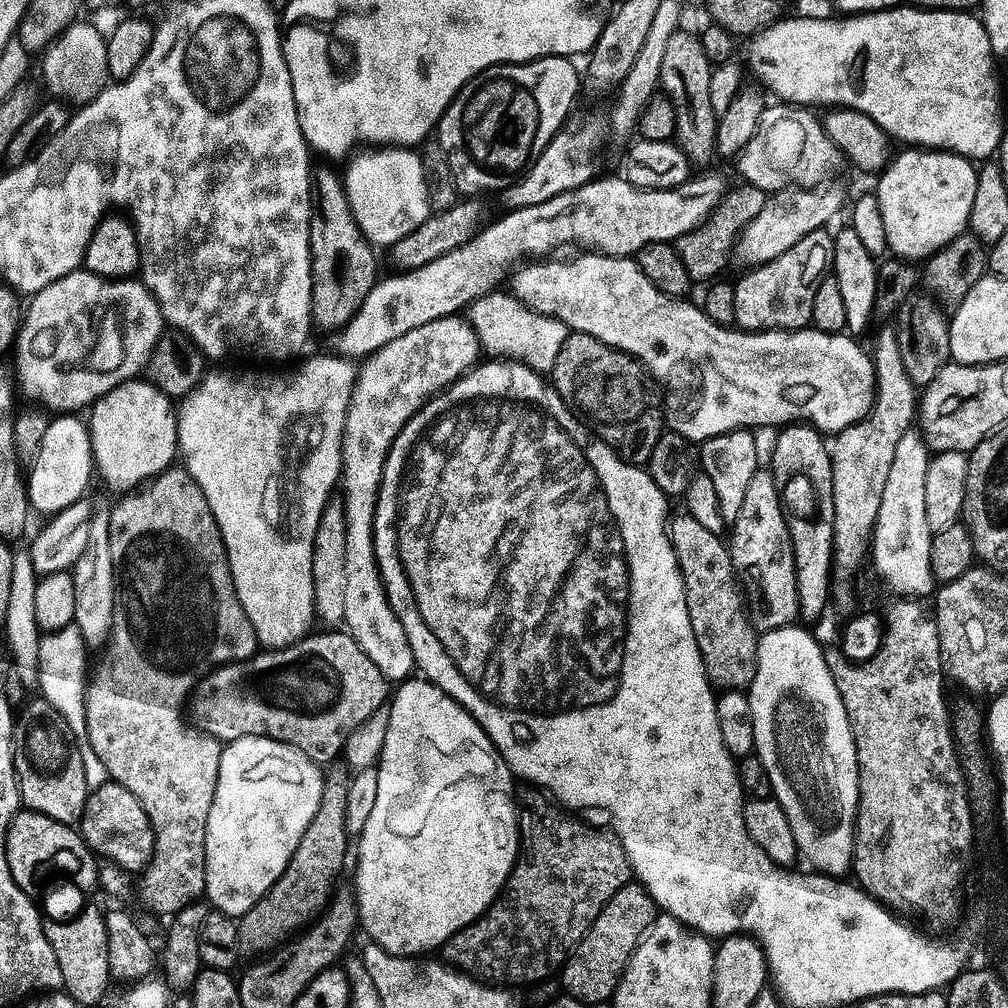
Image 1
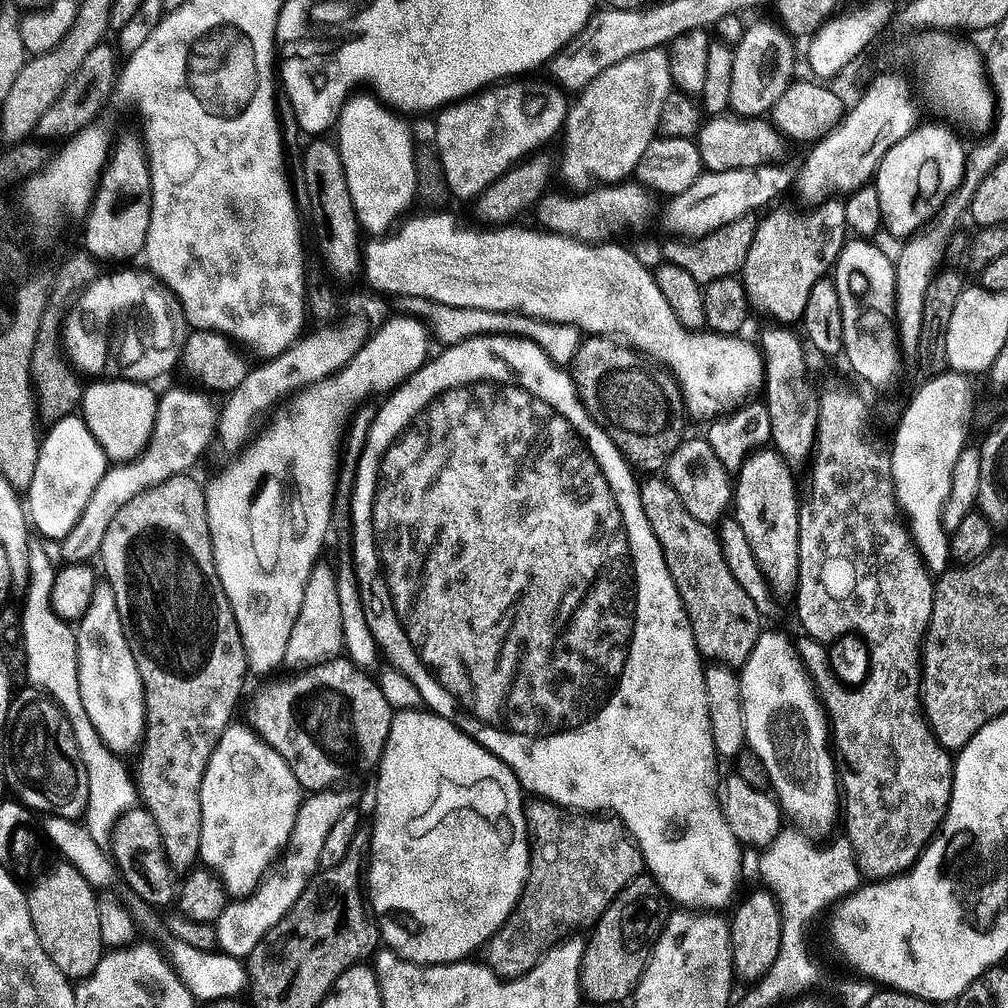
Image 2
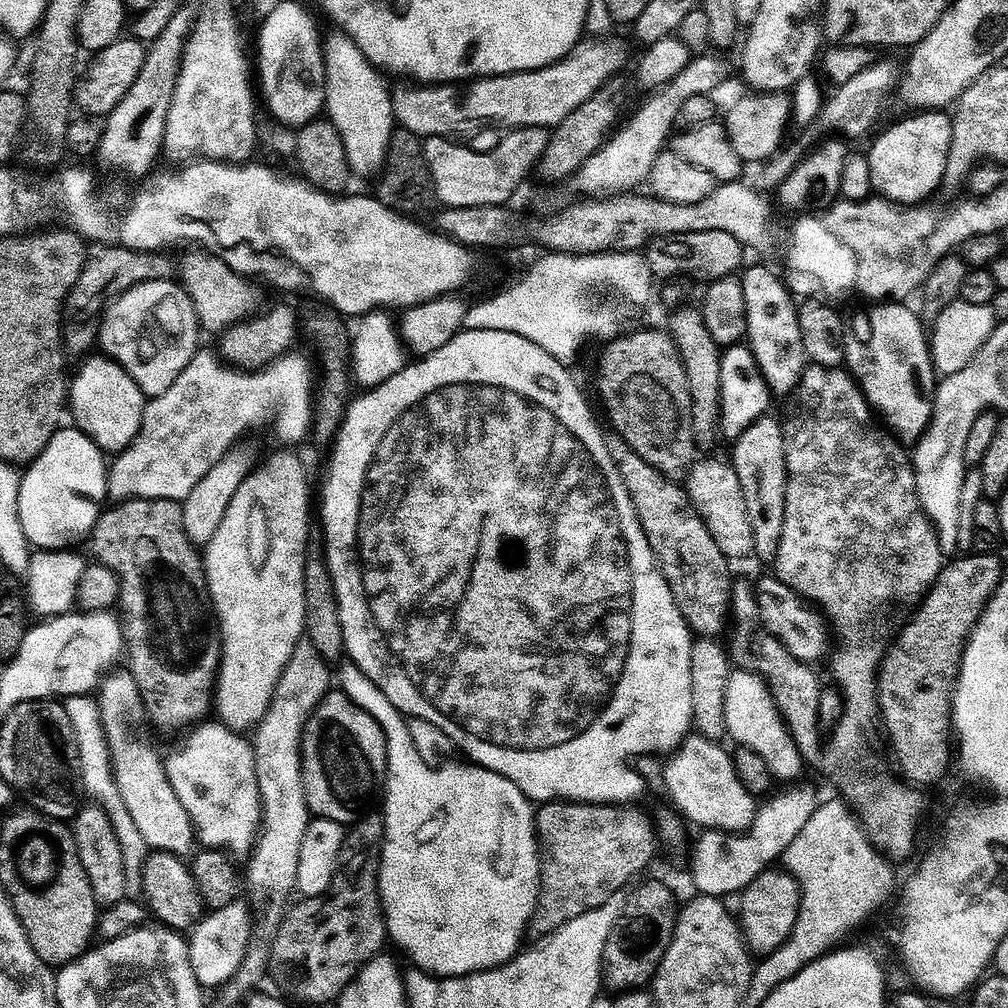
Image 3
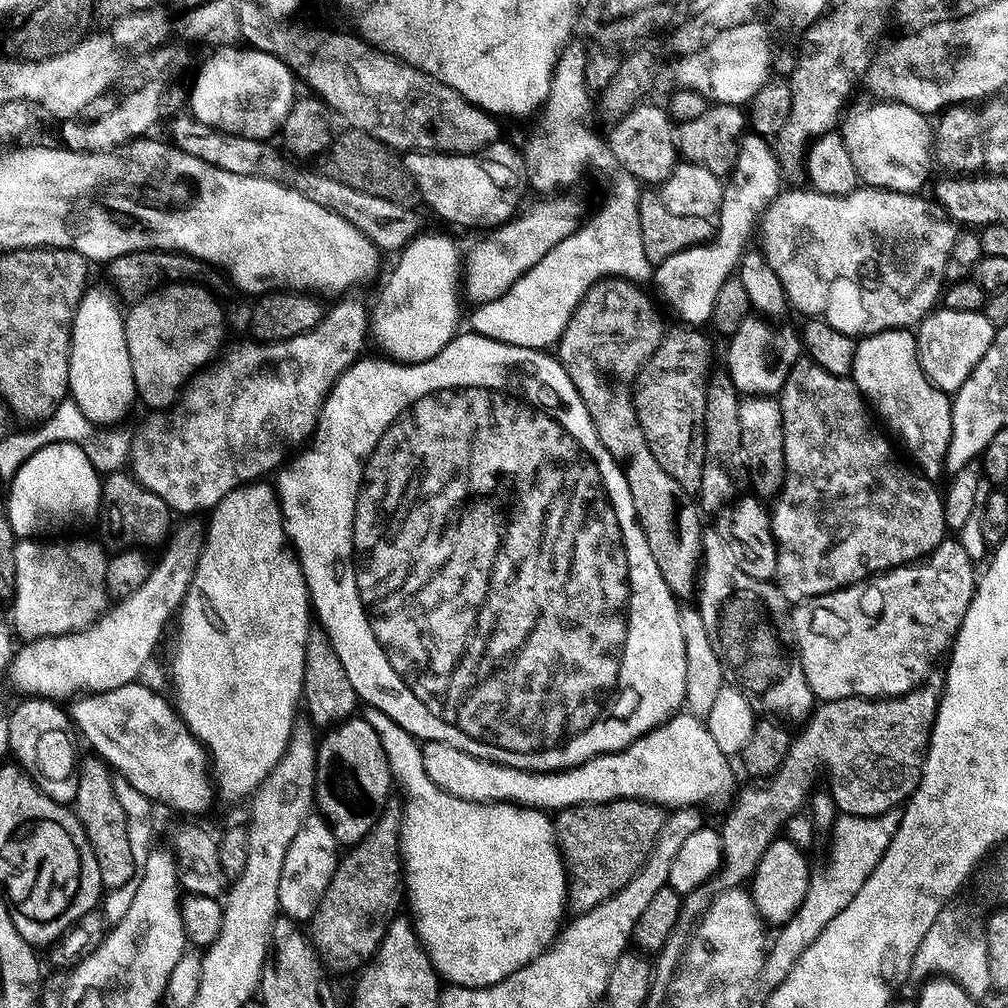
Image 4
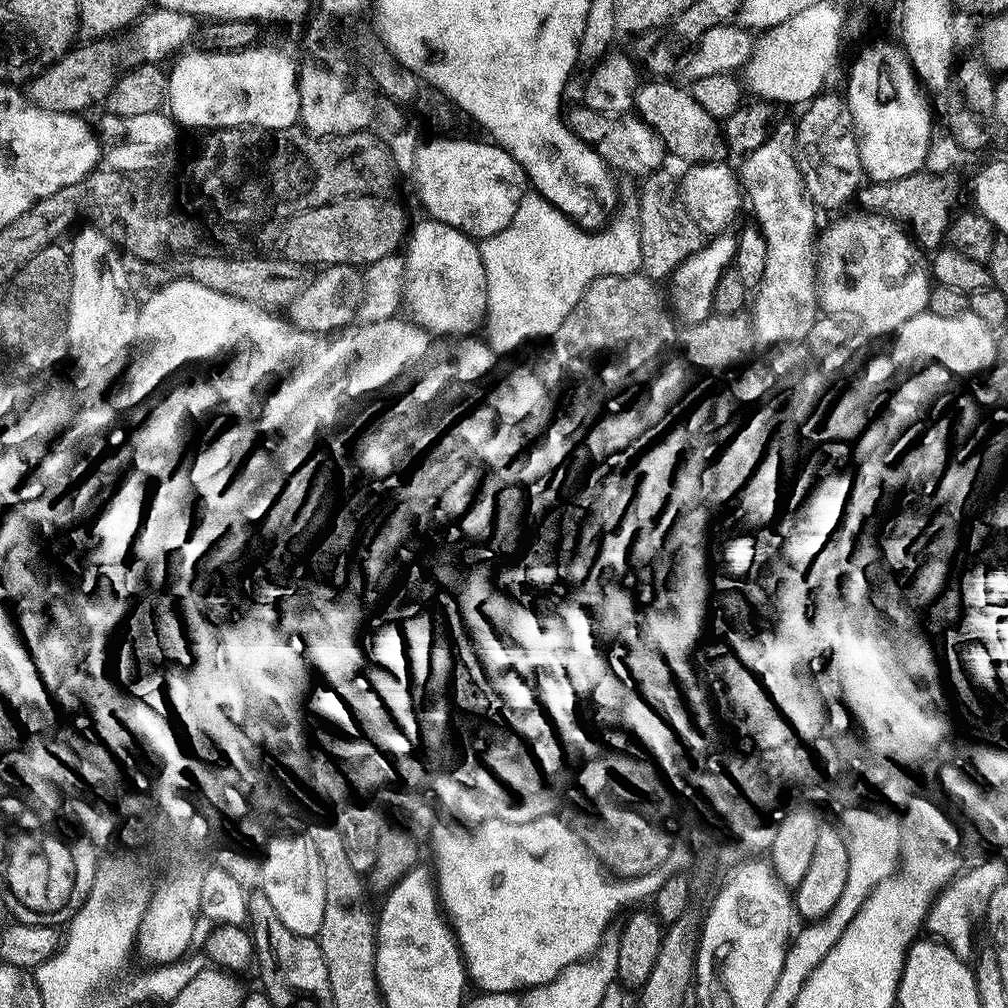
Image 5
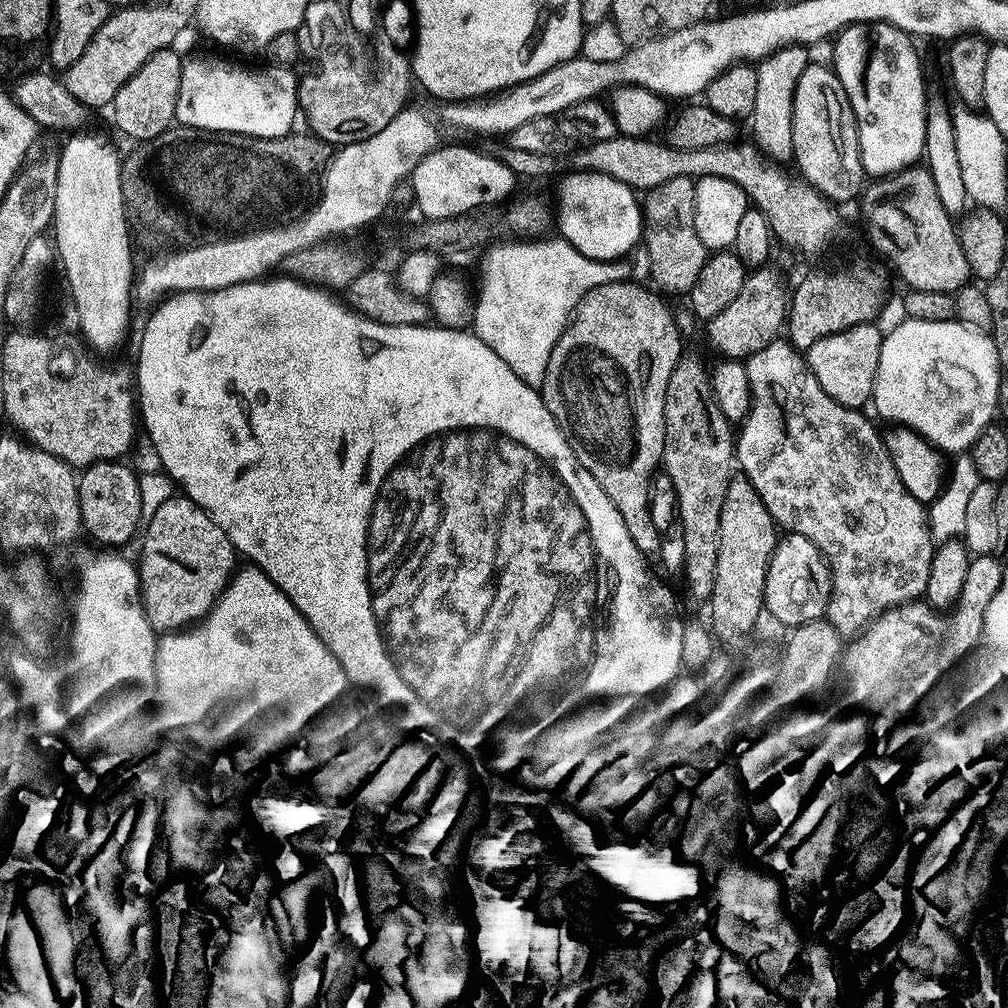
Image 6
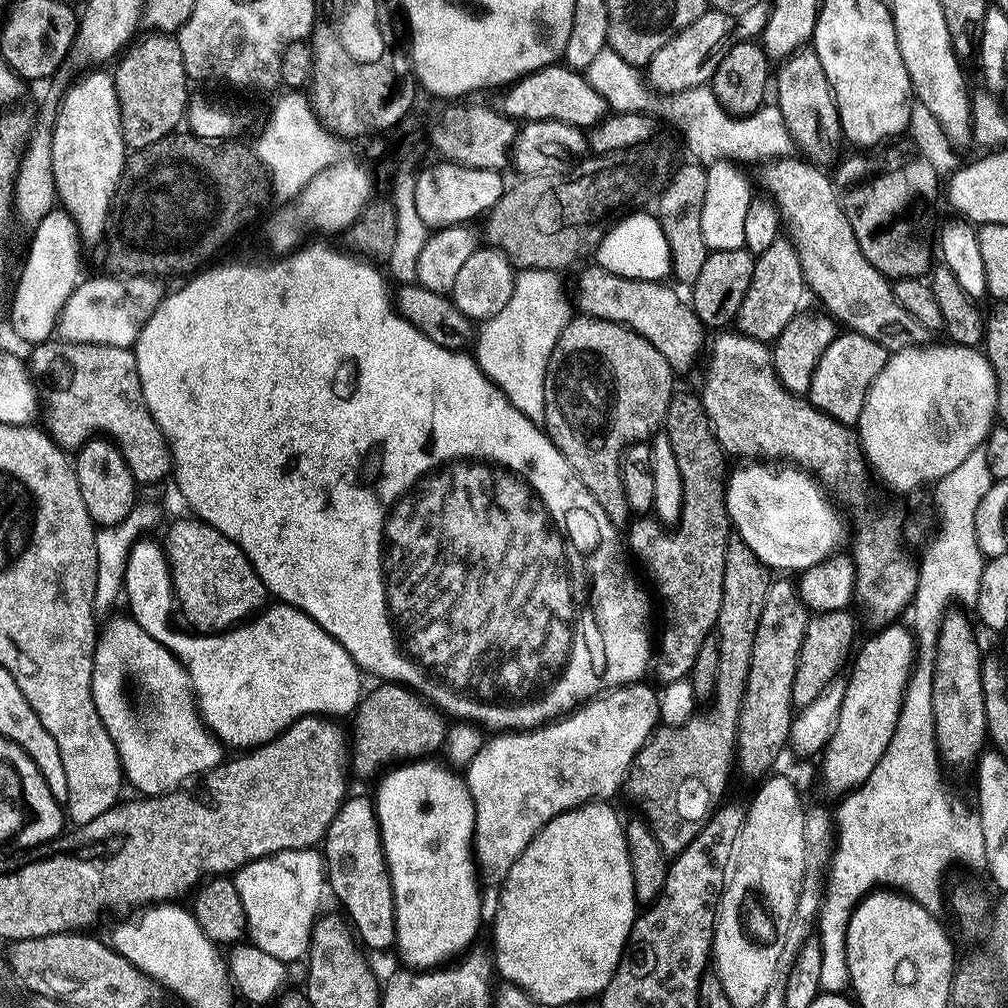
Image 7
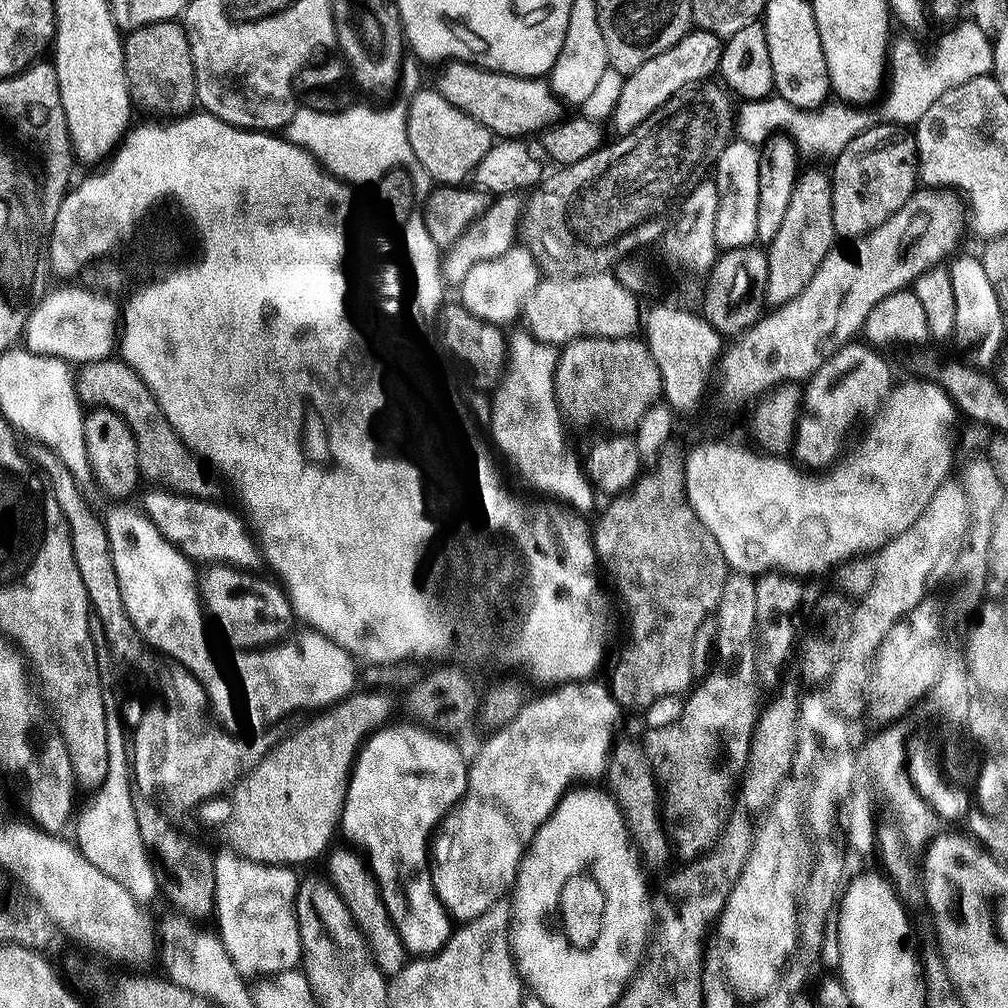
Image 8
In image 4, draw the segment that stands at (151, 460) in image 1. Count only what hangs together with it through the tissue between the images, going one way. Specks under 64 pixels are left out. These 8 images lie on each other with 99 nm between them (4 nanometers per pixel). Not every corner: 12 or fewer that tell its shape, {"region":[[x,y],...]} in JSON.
{"region":[[89,287],[72,324],[70,399],[123,425],[138,404],[125,313]]}

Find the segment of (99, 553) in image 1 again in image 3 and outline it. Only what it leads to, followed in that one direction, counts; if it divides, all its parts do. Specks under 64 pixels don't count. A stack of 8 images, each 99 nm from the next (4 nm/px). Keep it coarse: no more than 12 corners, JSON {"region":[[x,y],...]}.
{"region":[[128,670],[98,701],[122,798],[149,849],[191,857],[198,833],[161,756],[136,740]]}

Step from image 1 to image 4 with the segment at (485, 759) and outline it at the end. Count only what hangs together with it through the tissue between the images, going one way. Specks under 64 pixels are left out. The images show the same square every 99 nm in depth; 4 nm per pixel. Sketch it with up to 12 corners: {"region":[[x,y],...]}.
{"region":[[362,718],[404,783],[406,904],[436,971],[489,988],[556,943],[543,811],[472,804]]}

